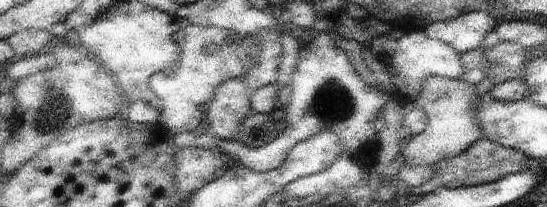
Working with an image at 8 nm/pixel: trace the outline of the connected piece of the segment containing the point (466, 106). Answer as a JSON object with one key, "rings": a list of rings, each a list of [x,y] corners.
{"rings":[[[428,75],[422,80],[415,105],[426,113],[428,126],[424,132],[413,136],[403,145],[401,154],[404,164],[409,167],[434,165],[464,152],[484,137],[477,121],[478,99],[476,85],[464,80],[436,75]]]}

